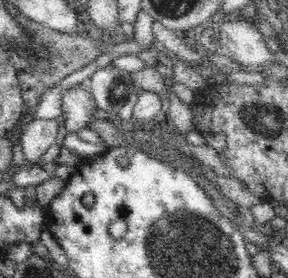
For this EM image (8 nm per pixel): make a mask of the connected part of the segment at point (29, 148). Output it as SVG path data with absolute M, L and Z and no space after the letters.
M35 119L21 134L22 150L25 160L36 165L41 156L56 143L56 136L61 124L56 119Z

